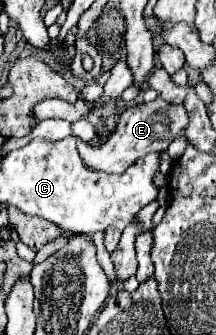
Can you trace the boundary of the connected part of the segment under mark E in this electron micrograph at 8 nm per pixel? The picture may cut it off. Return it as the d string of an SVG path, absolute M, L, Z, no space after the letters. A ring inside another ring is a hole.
M157 97L151 103L139 103L139 105L125 109L117 121L113 135L105 143L101 143L99 147L93 147L93 145L79 139L77 149L79 149L81 161L87 169L101 171L101 173L123 173L141 155L165 151L171 141L185 135L185 127L187 127L187 111L185 111L183 103L171 105L171 103L161 101Z

